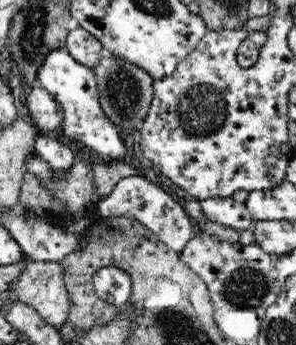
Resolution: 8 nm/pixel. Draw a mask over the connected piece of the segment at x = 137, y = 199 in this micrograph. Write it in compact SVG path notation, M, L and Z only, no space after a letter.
M141 174L122 178L107 198L97 200L97 204L92 209L91 214L98 220L113 215L127 215L127 217L137 219L141 225L153 231L157 238L169 247L169 250L177 254L182 252L181 250L185 248L187 242L196 232L195 222L185 212L183 206L179 202L175 202L169 196L169 193L158 187L151 176L142 176Z

